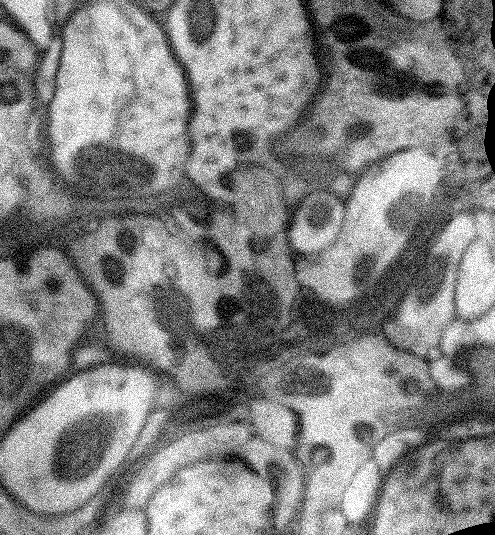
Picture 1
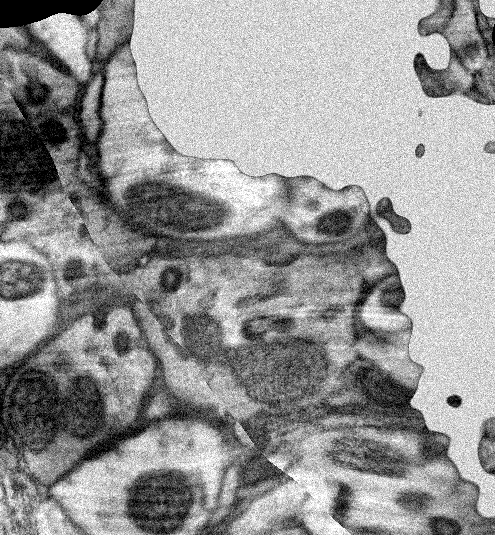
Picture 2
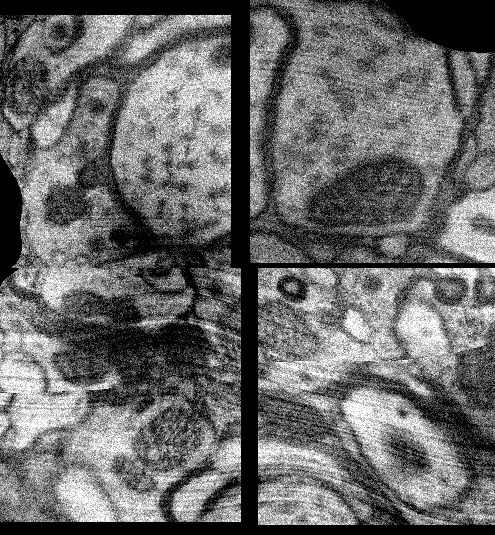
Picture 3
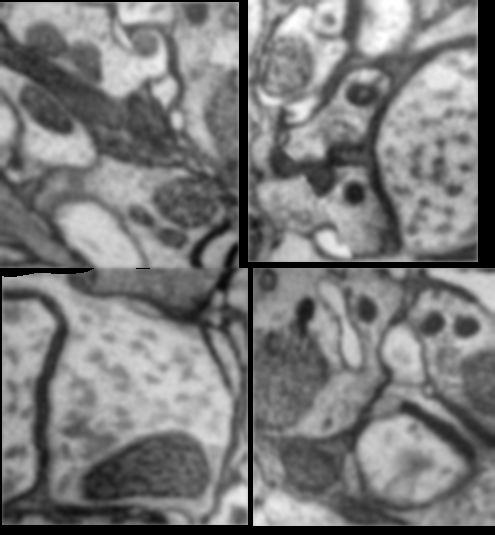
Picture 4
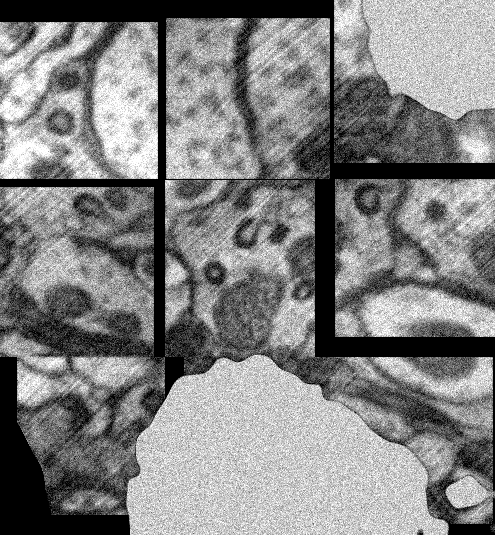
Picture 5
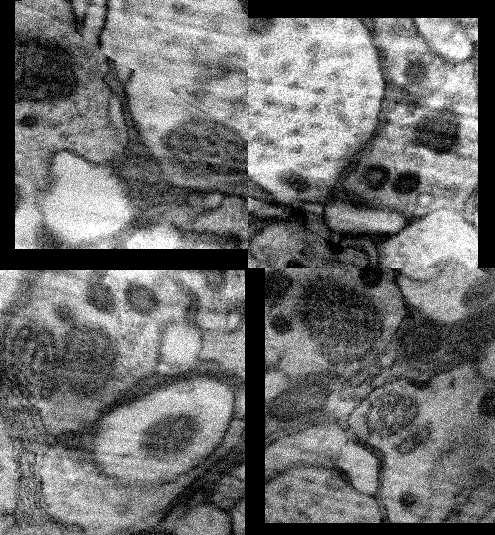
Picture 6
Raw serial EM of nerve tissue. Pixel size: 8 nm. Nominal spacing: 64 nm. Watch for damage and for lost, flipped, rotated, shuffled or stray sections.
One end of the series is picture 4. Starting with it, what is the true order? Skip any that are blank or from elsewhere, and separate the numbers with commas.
4, 3, 6, 5, 1, 2

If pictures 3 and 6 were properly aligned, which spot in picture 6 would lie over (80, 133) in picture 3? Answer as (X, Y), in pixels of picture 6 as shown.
(417, 58)

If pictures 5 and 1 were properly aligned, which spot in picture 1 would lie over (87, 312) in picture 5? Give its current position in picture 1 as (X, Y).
(389, 230)

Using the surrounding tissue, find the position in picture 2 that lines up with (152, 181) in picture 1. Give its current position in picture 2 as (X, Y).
(220, 222)

